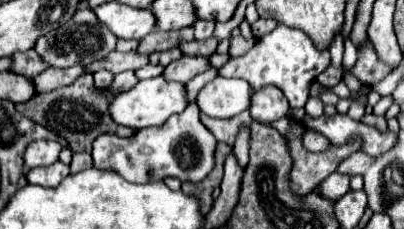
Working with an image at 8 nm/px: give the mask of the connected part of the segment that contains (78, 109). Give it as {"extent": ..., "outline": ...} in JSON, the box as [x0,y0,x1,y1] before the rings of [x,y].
{"extent":[16,74,136,154],"outline":[[[84,74],[70,86],[36,94],[32,100],[16,104],[16,110],[20,110],[20,114],[30,118],[32,122],[46,126],[64,140],[68,140],[68,148],[72,150],[72,154],[76,154],[76,152],[90,152],[94,138],[100,134],[118,134],[118,136],[136,134],[136,130],[128,126],[116,126],[116,122],[112,122],[112,116],[108,116],[108,104],[112,102],[112,98],[116,98],[116,92],[100,90],[94,84],[92,74]]]}

